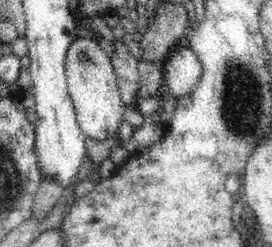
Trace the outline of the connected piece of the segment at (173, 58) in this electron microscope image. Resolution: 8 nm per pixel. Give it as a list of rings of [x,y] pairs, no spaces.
[[[180,47],[164,63],[164,82],[175,97],[189,96],[199,82],[202,66],[189,47]]]

